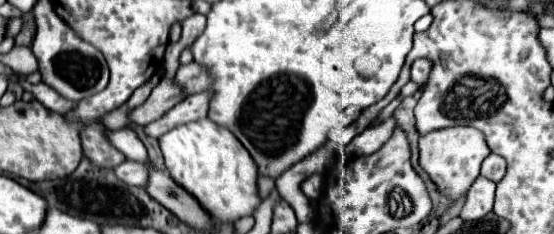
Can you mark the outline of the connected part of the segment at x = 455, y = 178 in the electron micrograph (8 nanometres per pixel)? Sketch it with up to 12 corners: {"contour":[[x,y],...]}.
{"contour":[[476,128],[420,136],[420,168],[462,198],[490,148]]}

